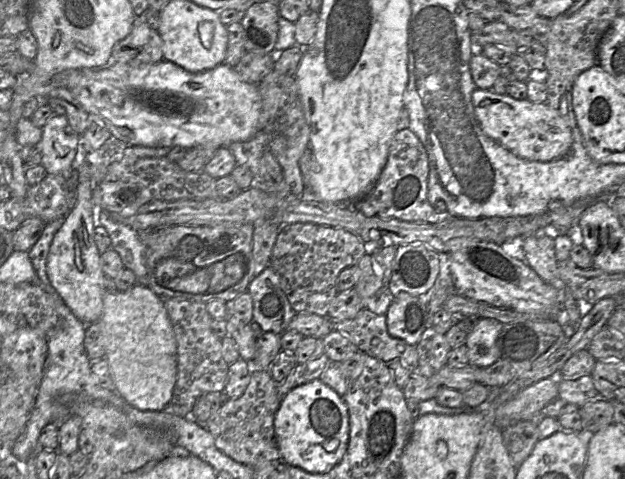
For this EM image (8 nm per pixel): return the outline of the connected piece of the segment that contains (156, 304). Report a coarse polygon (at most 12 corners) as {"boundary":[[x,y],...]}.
{"boundary":[[145,285],[108,291],[100,320],[115,391],[170,403],[177,346]]}

